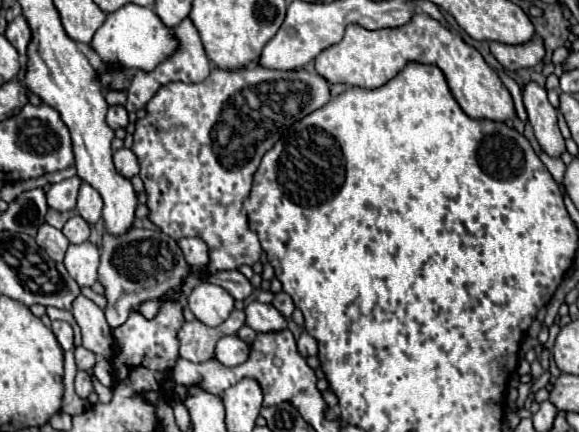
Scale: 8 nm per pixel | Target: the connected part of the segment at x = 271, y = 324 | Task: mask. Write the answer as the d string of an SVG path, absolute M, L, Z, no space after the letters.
M252 301L244 307L246 325L252 327L258 333L270 333L286 329L286 319L280 311L274 309L274 305L264 305L260 301Z

